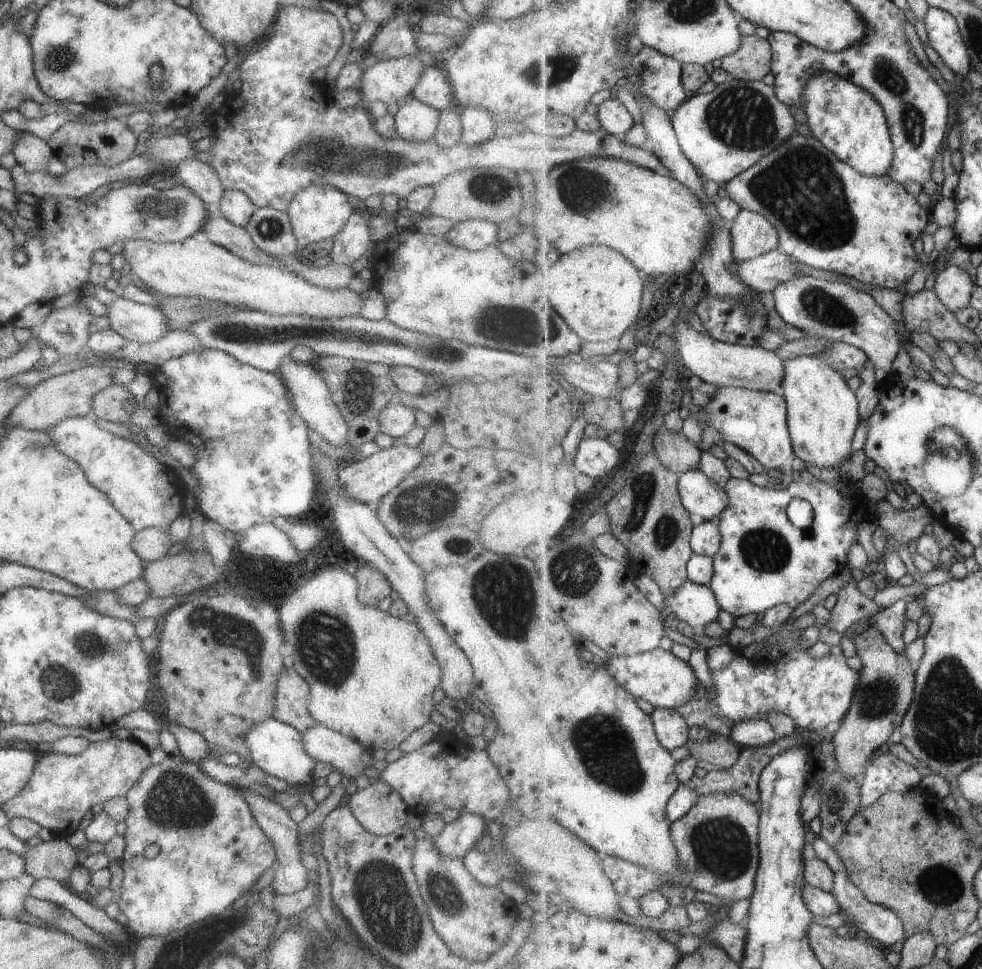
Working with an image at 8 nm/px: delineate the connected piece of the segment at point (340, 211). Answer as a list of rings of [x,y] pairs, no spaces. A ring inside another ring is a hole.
[[[305,186],[305,190],[297,192],[289,202],[289,206],[285,210],[288,222],[293,234],[293,238],[297,240],[297,250],[302,250],[305,246],[319,242],[327,238],[332,239],[341,228],[345,225],[349,214],[351,214],[351,204],[349,198],[331,186]]]

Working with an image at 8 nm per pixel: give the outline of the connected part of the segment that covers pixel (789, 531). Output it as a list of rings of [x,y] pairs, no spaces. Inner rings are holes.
[[[823,476],[813,478],[809,484],[802,478],[795,477],[786,490],[778,490],[776,486],[759,488],[751,480],[732,477],[724,490],[729,496],[728,509],[717,520],[720,524],[722,544],[714,557],[714,574],[710,587],[715,592],[721,609],[731,613],[736,620],[749,614],[761,616],[765,610],[778,604],[787,604],[792,609],[809,600],[815,590],[840,572],[847,564],[847,554],[851,544],[857,542],[857,528],[862,522],[870,520],[871,501],[857,487],[843,477]],[[795,498],[803,498],[813,504],[815,518],[810,528],[801,529],[791,524],[787,508]]]

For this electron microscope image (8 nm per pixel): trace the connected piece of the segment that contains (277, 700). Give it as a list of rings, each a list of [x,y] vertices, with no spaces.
[[[283,668],[277,674],[273,690],[273,711],[271,717],[289,724],[299,733],[314,726],[306,710],[308,684],[292,668]]]

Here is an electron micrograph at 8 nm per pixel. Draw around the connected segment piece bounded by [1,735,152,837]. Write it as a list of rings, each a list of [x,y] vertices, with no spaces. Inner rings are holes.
[[[113,735],[107,740],[89,744],[79,754],[65,755],[49,752],[37,759],[35,770],[33,770],[29,781],[21,788],[20,792],[17,792],[16,796],[3,802],[1,809],[6,818],[20,817],[37,824],[39,828],[49,830],[52,835],[69,836],[77,829],[85,813],[94,808],[96,804],[105,803],[114,797],[125,797],[137,778],[140,778],[141,772],[151,764],[148,751],[139,742],[133,738],[118,740]]]

